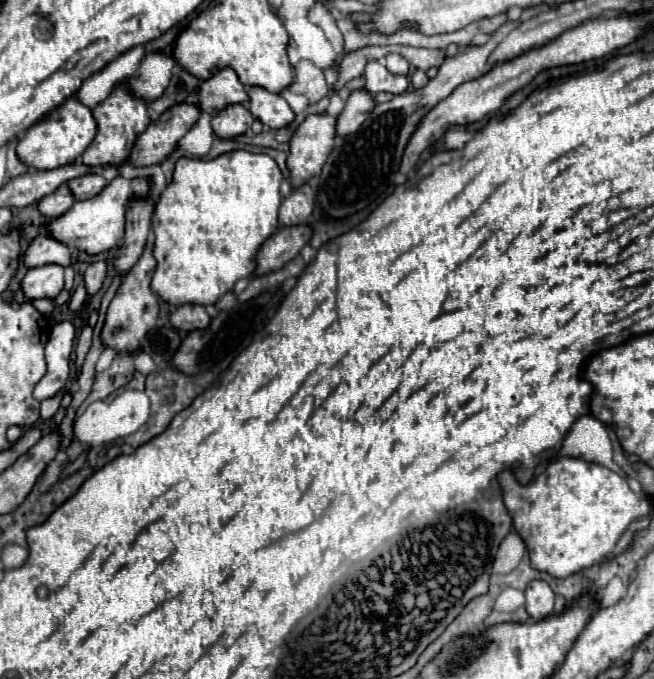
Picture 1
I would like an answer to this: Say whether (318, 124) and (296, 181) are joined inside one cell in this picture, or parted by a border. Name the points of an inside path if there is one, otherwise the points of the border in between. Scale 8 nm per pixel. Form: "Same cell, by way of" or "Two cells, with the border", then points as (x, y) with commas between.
Same cell, by way of (318, 144), (306, 150)

